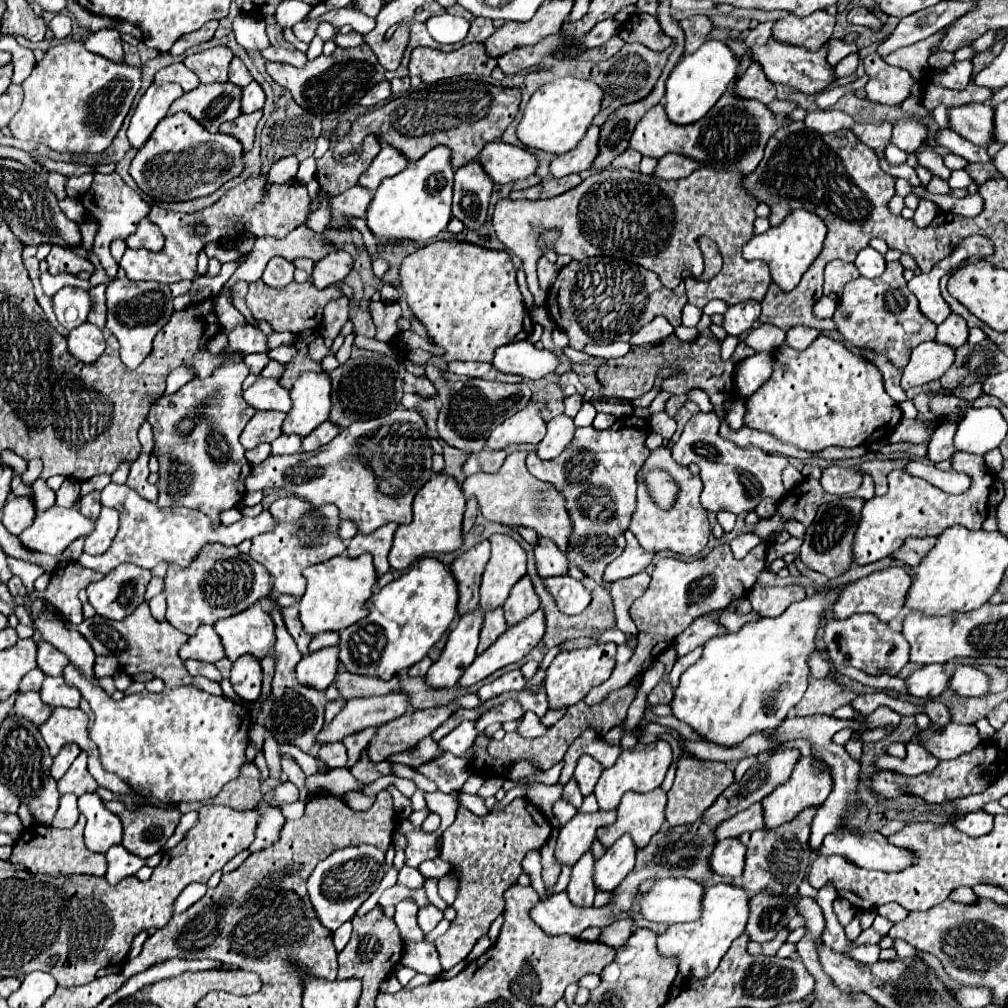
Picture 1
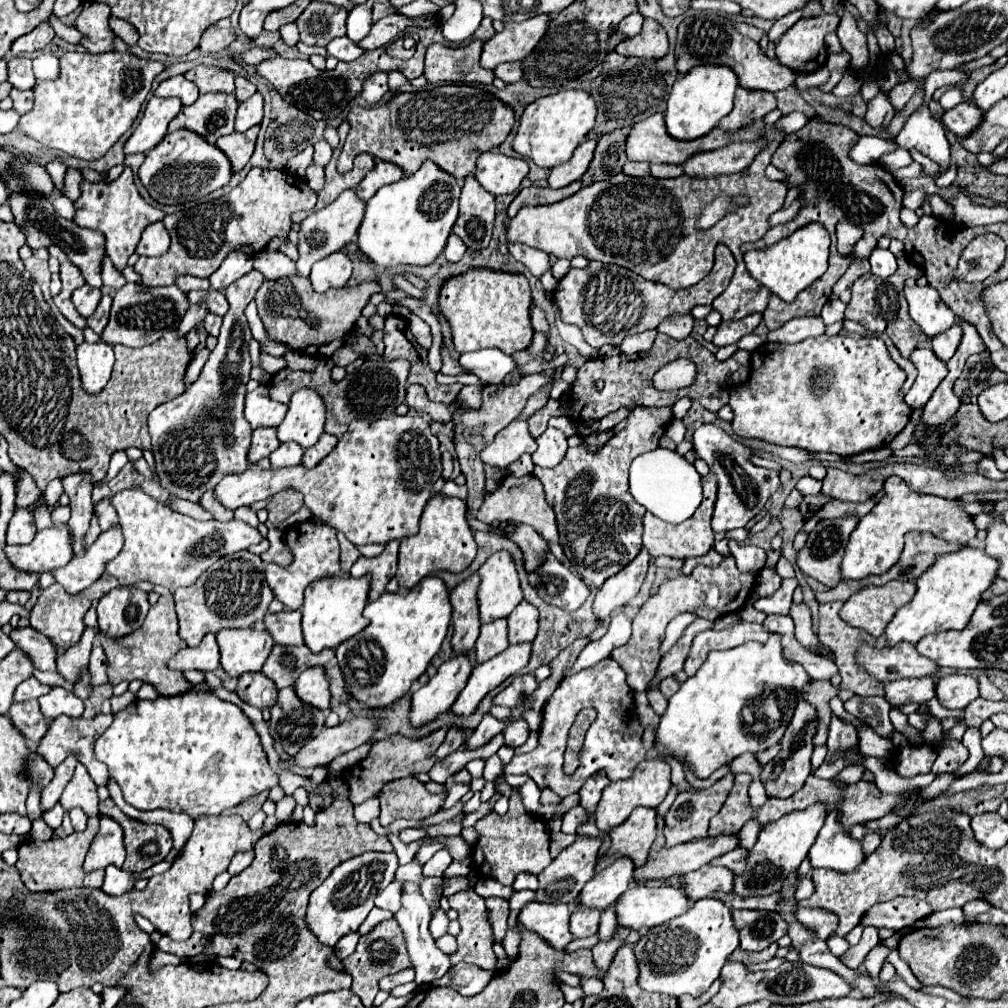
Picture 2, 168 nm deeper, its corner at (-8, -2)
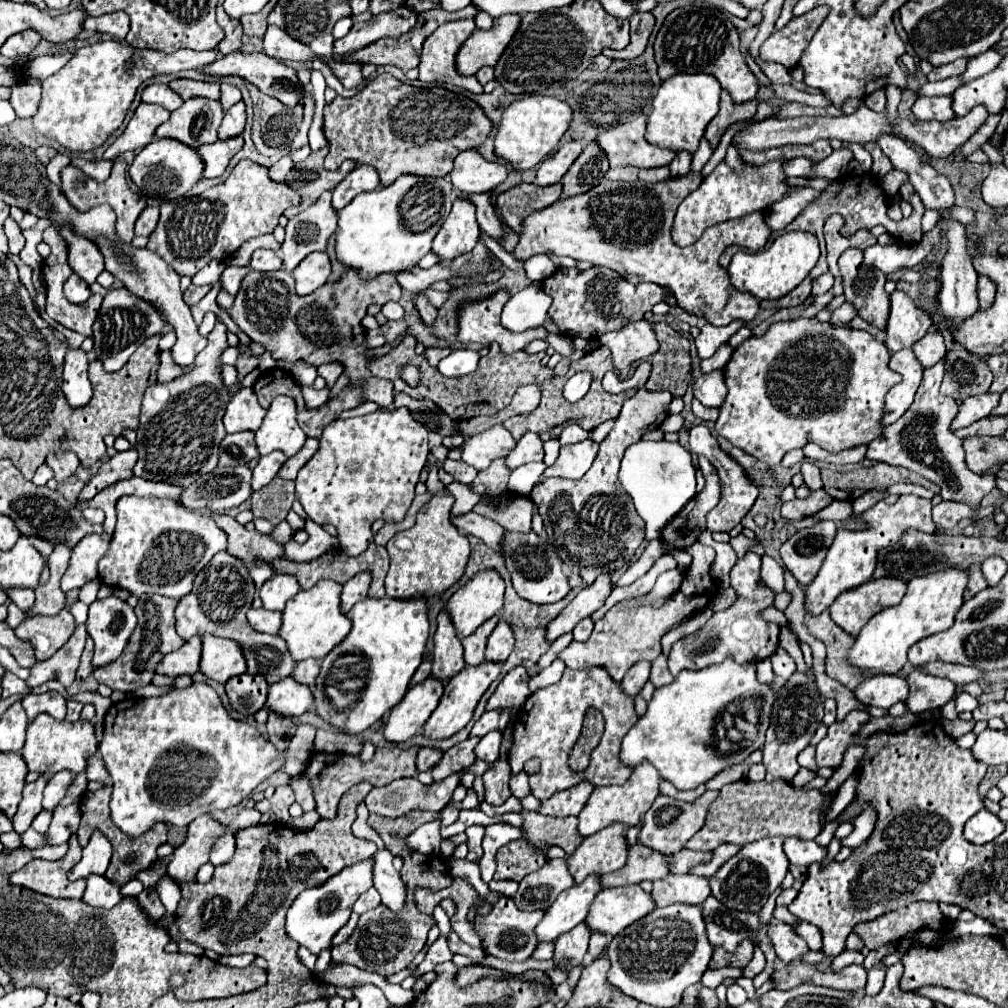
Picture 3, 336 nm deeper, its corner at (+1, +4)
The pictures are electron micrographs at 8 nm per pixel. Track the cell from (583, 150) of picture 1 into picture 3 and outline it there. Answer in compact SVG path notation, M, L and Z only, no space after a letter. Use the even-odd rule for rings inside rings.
M569 141L561 145L553 155L549 155L537 169L537 185L545 187L551 183L559 183L561 177L567 173L567 169L573 165L573 161L581 155L583 145L577 141Z

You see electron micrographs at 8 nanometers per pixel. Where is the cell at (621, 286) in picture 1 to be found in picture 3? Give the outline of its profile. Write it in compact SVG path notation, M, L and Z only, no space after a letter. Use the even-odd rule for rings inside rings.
M559 267L551 277L543 281L543 289L553 297L549 317L557 323L559 331L567 337L585 339L597 339L607 331L617 331L631 321L643 319L647 311L651 311L657 303L667 301L671 295L667 287L655 283L633 285L607 267L591 267L585 271L579 271L575 267Z

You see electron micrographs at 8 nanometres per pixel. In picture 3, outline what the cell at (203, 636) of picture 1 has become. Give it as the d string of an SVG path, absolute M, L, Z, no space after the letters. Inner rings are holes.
M195 635L189 641L185 641L185 645L177 651L167 653L167 657L163 657L163 661L159 661L157 665L157 673L163 675L193 675L199 671L199 661L201 661L201 637Z

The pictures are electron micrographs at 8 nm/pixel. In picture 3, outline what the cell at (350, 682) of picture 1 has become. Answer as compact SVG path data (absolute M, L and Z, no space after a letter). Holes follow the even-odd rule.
M307 659L307 661L301 661L301 663L295 667L293 679L299 681L299 683L305 683L305 685L309 685L309 687L313 687L319 671L321 671L321 661L311 661L311 659Z

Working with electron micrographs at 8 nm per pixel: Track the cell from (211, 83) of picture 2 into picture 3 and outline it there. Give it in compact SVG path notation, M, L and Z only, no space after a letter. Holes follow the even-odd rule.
M173 79L169 83L173 91L177 91L183 99L191 97L209 97L209 99L219 99L219 83L209 83L209 81L195 81L195 79Z

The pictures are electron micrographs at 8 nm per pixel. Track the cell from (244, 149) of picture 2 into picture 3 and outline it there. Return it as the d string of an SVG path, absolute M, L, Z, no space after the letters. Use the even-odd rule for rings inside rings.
M243 135L231 137L229 141L215 141L213 145L201 145L197 153L205 161L203 177L219 177L225 173L231 157L243 147Z

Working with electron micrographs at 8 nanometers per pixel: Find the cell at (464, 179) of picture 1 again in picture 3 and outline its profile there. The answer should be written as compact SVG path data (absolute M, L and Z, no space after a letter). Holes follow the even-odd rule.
M457 197L449 217L433 239L433 251L441 259L453 259L469 253L475 247L477 239L479 223L475 217L475 205L463 197Z

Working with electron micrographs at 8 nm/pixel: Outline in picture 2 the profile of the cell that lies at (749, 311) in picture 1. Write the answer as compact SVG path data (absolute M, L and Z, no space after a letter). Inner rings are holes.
M748 315L748 319L740 319L740 321L724 321L718 325L718 331L716 331L712 343L716 347L726 347L726 345L738 343L744 335L752 333L760 321L762 321L762 315Z

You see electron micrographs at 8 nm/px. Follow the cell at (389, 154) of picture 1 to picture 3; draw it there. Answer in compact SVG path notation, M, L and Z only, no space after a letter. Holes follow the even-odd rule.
M369 165L355 167L335 189L333 189L333 205L335 209L343 209L351 203L351 199L363 191L373 191L379 187L379 175Z

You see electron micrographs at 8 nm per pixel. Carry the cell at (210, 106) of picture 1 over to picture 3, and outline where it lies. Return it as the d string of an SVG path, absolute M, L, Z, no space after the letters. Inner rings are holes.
M193 97L185 101L169 121L157 127L157 137L177 139L193 149L203 143L213 143L217 139L217 129L223 119L223 107L219 101L207 101L207 97Z

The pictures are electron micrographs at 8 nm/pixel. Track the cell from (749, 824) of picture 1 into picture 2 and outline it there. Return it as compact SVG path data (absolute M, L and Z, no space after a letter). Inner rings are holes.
M700 839L696 843L682 843L676 847L652 849L648 861L642 867L634 869L634 881L660 881L670 879L674 875L684 875L700 869L712 859L732 851L738 843L736 839Z

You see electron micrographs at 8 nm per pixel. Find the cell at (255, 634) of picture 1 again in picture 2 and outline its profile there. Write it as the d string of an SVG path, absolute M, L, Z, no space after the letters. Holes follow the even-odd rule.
M258 627L252 629L224 629L216 633L220 647L220 667L230 677L260 671L272 649L272 637Z

